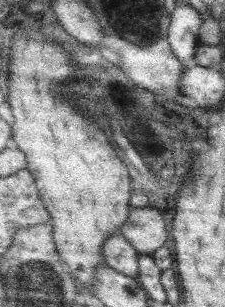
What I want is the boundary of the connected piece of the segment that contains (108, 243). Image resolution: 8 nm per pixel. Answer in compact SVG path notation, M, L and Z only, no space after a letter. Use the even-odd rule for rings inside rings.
M118 231L111 234L102 245L103 262L119 274L138 278L139 252Z

